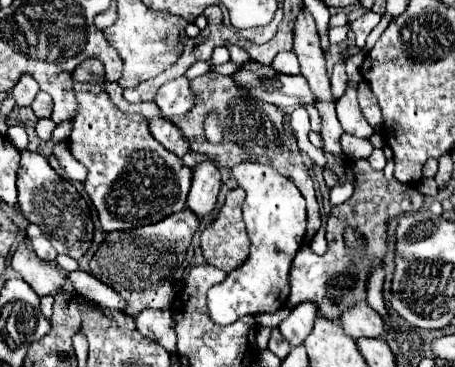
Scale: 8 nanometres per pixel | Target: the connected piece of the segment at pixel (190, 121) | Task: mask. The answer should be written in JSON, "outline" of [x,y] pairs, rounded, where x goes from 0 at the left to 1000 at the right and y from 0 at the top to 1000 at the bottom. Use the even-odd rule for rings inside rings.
{"outline":[[[448,202],[440,213],[422,218],[418,240],[431,262],[431,283],[404,322],[382,322],[382,338],[413,376],[418,403],[431,420],[448,420],[475,452],[488,452],[488,458],[505,458],[505,452],[514,452],[514,441],[554,441],[554,436],[611,458],[620,480],[637,485],[655,507],[655,518],[664,523],[668,545],[673,545],[673,561],[677,561],[673,659],[681,659],[686,643],[703,621],[703,572],[699,572],[686,485],[664,441],[659,409],[651,398],[651,376],[633,343],[633,316],[598,283],[549,267],[532,240],[514,234],[514,218],[505,207]],[[453,300],[488,300],[488,332],[497,332],[497,398],[466,398],[462,387],[453,387],[453,376],[444,365],[444,322],[453,316]],[[510,398],[514,398],[514,409],[510,409]]]}

